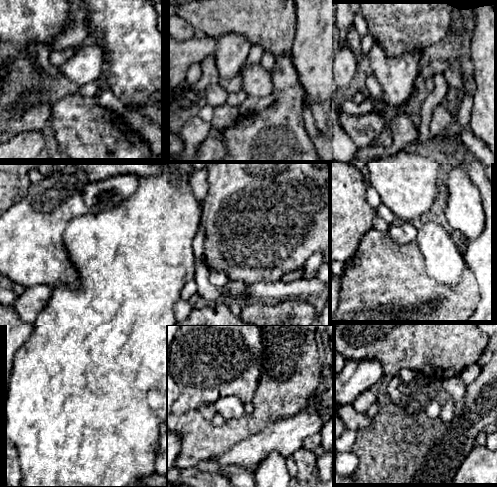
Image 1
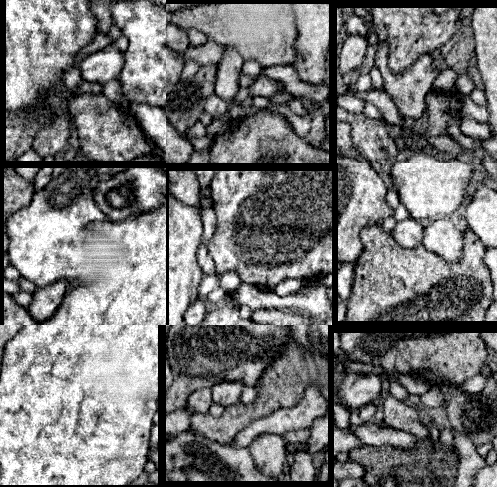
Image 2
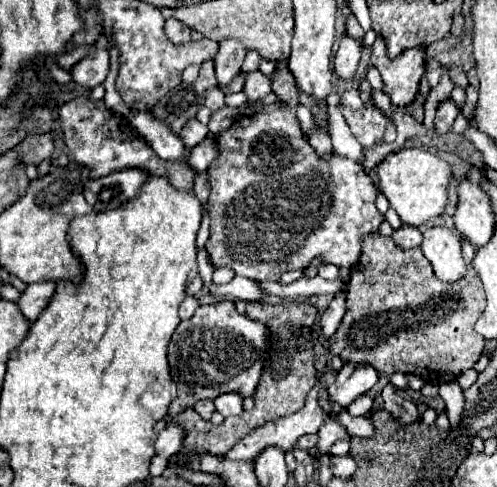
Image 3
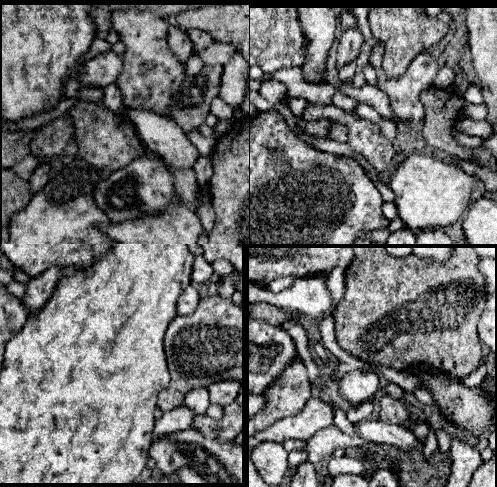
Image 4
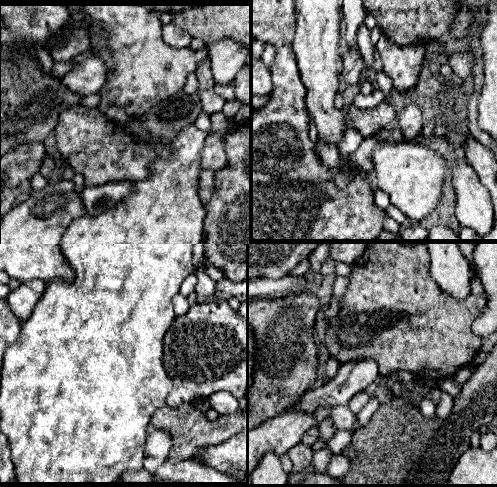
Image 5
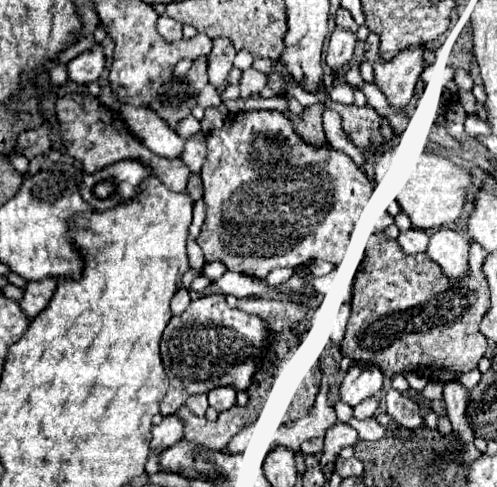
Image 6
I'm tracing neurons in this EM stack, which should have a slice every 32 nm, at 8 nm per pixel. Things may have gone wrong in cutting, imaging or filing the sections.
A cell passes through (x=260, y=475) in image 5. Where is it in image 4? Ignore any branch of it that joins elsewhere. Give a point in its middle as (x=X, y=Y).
(x=272, y=459)

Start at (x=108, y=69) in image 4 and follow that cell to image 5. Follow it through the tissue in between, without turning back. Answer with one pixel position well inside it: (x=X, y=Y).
(x=86, y=78)

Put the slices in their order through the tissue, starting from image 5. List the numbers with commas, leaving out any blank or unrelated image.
5, 1, 3, 6, 2, 4

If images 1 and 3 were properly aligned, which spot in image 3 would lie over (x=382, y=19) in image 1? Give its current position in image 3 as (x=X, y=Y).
(x=386, y=15)

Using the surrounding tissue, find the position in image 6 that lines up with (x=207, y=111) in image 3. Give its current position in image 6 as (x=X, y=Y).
(x=199, y=107)

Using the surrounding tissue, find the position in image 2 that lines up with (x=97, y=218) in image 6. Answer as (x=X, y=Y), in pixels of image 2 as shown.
(x=108, y=226)

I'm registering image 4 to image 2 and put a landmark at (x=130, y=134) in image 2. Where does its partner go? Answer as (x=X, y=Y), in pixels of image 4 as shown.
(x=126, y=141)

